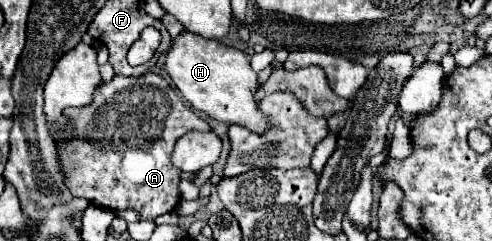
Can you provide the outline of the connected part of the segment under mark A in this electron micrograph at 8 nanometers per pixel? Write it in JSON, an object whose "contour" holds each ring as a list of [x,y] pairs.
{"contour":[[[146,72],[146,74],[142,74],[142,76],[128,76],[128,78],[116,74],[110,82],[102,82],[102,84],[94,90],[94,98],[92,98],[92,102],[90,102],[88,106],[64,110],[64,116],[70,120],[70,122],[68,122],[68,124],[70,124],[68,132],[72,134],[72,138],[66,140],[66,142],[58,142],[58,154],[60,154],[60,158],[62,158],[60,164],[62,164],[64,184],[70,188],[70,192],[72,192],[74,196],[82,196],[82,198],[86,198],[88,202],[98,204],[98,206],[104,206],[104,208],[110,208],[110,210],[134,210],[134,212],[138,212],[140,220],[156,220],[160,214],[168,214],[168,212],[172,212],[172,210],[178,206],[178,202],[180,202],[178,184],[180,184],[180,174],[182,174],[182,170],[172,164],[174,144],[176,144],[176,140],[178,140],[184,132],[188,132],[188,130],[206,130],[206,132],[208,132],[210,126],[208,126],[208,122],[206,122],[204,118],[200,118],[192,108],[188,108],[188,106],[184,104],[182,96],[180,96],[180,92],[178,92],[176,88],[172,88],[170,84],[158,86],[158,84],[156,84],[158,80],[164,80],[164,78],[158,76],[158,74],[154,74],[154,72]]]}

